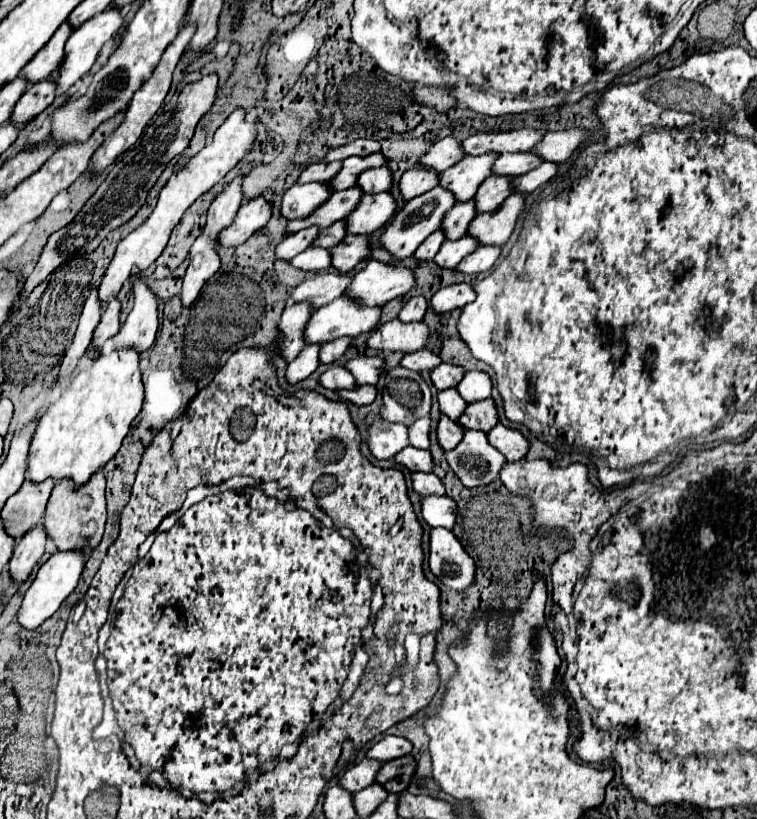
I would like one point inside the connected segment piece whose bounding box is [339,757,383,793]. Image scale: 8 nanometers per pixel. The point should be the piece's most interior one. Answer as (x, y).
(361, 775)

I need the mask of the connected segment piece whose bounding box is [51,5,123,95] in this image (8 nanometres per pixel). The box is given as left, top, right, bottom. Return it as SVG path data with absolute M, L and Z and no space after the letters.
M111 5L111 7L107 7L105 11L97 13L95 17L87 19L79 29L75 29L75 31L71 33L71 37L69 37L69 41L67 41L67 45L65 45L65 61L63 61L61 67L59 67L59 79L57 79L57 75L51 77L51 79L55 79L57 85L59 85L59 89L57 89L59 95L65 93L75 81L79 81L83 75L89 73L89 69L93 67L93 63L95 63L95 59L97 59L103 43L107 43L109 39L113 39L113 35L121 29L121 25L123 25L123 11L121 11L121 7Z

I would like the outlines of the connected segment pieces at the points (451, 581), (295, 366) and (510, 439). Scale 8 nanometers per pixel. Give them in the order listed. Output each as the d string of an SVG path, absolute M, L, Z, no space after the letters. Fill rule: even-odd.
M431 529L429 567L441 583L455 591L465 591L475 581L475 559L449 529Z
M319 343L305 345L305 349L299 353L299 357L289 363L289 367L287 367L287 381L289 383L297 383L297 381L307 379L321 365L319 349L321 349Z
M501 423L495 425L495 429L491 429L487 437L507 457L507 461L519 461L529 451L529 439L521 431L505 427Z

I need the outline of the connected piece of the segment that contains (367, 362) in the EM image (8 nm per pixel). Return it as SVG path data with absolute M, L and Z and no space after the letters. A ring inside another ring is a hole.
M361 355L347 361L345 367L355 375L357 385L377 385L385 369L385 359L379 355Z

